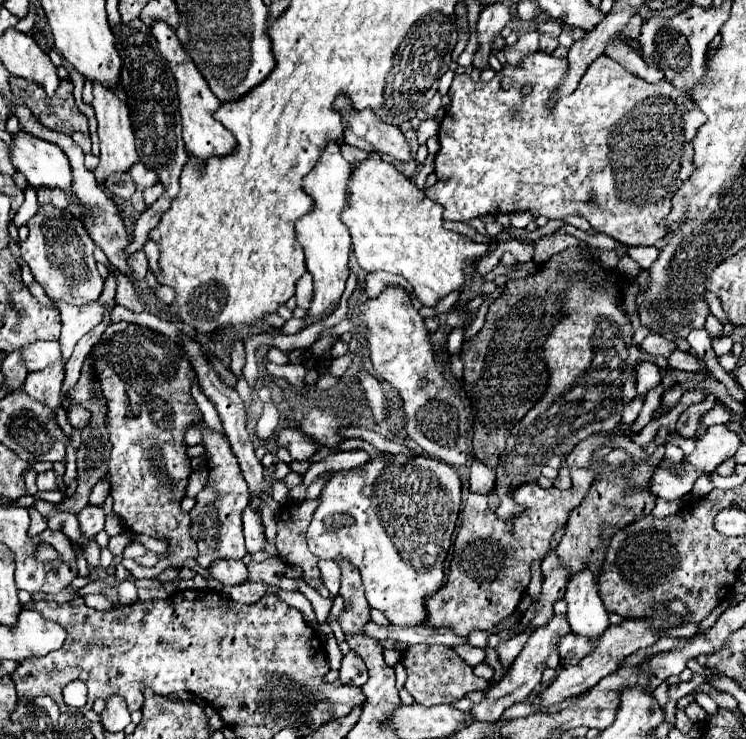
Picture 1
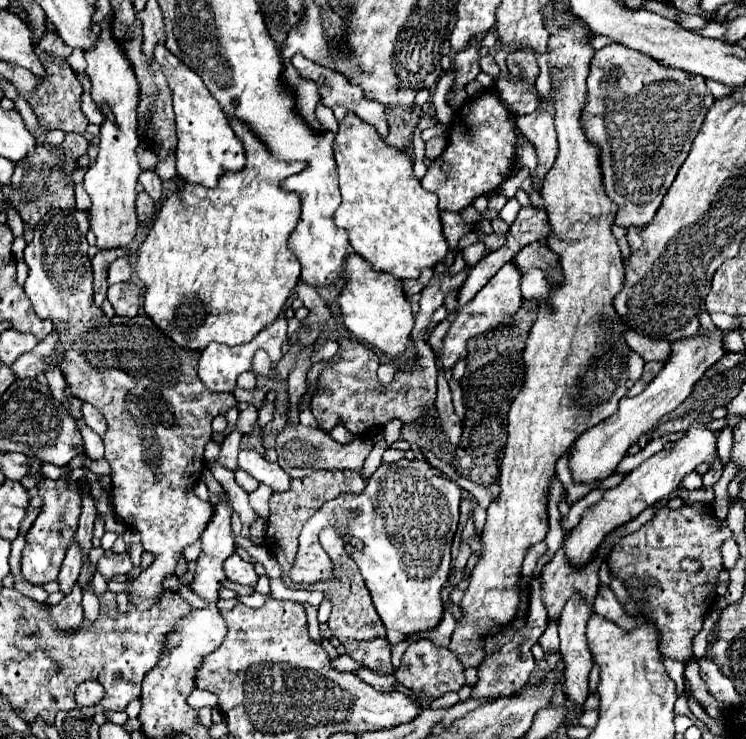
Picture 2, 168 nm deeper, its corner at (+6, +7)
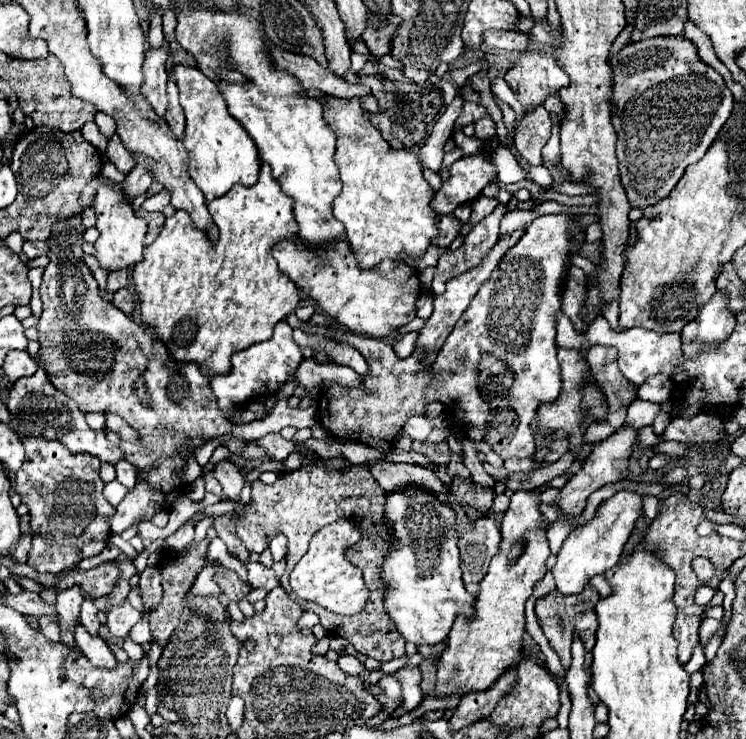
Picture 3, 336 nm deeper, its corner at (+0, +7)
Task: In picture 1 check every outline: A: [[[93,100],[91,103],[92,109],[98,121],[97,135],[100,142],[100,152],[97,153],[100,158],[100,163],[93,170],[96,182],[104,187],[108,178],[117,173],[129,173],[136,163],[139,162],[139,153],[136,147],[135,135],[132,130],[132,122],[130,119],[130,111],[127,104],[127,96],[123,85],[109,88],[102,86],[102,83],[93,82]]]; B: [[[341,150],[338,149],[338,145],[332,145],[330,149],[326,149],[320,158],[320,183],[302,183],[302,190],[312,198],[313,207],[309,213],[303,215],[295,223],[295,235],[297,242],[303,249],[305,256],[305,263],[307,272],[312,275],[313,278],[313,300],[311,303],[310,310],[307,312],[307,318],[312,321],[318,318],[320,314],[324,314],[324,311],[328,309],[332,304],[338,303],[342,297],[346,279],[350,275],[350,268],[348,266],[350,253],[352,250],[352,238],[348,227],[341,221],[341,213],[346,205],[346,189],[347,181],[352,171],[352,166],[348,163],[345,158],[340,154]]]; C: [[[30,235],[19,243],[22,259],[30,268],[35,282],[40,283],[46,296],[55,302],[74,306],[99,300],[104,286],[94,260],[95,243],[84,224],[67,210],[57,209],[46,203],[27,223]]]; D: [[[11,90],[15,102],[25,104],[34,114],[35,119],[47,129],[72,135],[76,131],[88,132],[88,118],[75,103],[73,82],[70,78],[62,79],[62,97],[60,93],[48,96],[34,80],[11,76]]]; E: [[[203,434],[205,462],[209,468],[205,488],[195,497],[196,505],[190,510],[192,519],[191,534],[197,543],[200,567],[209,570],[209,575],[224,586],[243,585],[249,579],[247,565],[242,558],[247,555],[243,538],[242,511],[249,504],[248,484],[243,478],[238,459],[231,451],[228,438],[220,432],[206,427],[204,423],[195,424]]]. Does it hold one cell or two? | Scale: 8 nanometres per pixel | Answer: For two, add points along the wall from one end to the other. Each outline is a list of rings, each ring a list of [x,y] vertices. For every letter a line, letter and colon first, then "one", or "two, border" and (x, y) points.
A: one
B: one
C: one
D: one
E: two, border (241, 560), (222, 558), (216, 561), (209, 569)

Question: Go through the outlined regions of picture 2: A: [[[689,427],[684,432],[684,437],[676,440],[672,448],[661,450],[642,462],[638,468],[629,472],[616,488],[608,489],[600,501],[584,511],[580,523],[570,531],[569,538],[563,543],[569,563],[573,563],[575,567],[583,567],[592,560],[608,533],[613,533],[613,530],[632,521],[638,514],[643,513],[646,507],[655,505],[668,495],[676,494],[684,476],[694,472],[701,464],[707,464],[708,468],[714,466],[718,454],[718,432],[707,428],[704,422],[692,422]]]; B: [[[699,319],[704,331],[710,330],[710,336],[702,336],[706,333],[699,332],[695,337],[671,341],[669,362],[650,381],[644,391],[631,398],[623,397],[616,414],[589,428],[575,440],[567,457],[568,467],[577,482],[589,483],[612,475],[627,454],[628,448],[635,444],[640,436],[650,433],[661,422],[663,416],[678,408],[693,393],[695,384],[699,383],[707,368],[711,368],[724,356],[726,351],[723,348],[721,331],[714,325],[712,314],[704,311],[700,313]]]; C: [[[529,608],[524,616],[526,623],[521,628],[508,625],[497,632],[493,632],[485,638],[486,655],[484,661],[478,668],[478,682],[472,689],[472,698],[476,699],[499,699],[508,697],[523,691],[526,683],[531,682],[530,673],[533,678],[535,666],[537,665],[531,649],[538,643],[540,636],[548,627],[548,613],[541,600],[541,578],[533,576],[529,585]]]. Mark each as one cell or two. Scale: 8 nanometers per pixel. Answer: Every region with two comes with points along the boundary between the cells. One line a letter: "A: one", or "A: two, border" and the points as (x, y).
A: one
B: one
C: one

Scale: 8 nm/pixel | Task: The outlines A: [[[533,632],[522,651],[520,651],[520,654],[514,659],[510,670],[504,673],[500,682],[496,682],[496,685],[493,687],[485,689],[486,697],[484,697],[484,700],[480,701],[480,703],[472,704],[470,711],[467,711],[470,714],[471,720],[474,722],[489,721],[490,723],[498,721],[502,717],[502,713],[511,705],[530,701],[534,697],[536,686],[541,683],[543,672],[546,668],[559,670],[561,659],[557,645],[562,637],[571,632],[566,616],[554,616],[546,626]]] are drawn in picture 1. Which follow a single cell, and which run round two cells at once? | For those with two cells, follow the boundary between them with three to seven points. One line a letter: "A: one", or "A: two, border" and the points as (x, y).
A: one

